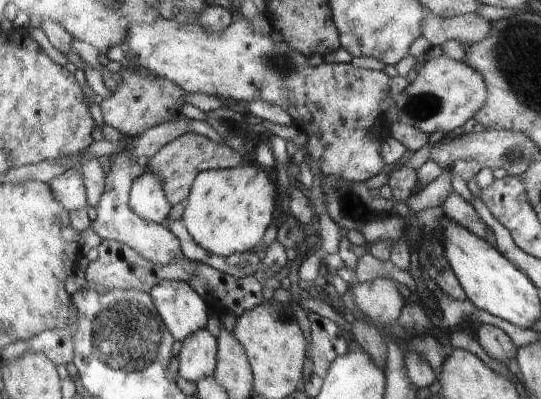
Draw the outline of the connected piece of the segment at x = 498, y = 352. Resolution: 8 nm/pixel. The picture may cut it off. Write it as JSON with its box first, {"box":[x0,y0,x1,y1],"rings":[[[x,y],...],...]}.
{"box":[475,324,516,365],"rings":[[[481,324],[475,329],[475,333],[477,341],[493,359],[506,365],[509,359],[516,357],[516,345],[500,327]]]}

